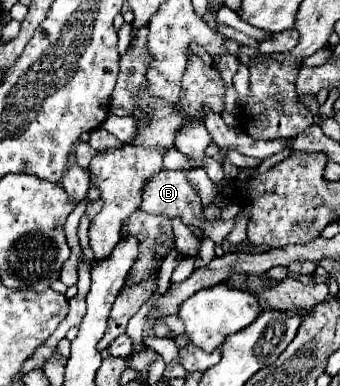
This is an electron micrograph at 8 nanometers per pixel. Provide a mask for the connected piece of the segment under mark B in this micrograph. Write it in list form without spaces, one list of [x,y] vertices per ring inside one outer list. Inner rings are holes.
[[[159,171],[157,175],[153,175],[143,187],[143,201],[141,201],[139,209],[145,213],[151,213],[151,215],[165,215],[167,219],[179,217],[185,225],[198,227],[203,235],[211,238],[215,244],[222,244],[235,225],[234,219],[210,221],[205,218],[201,199],[187,181],[187,171]]]

